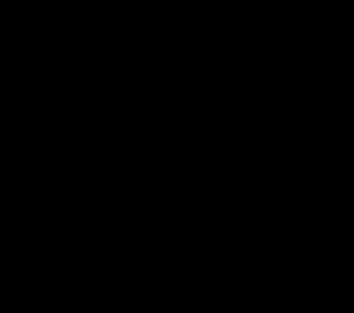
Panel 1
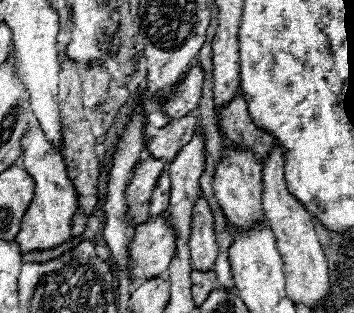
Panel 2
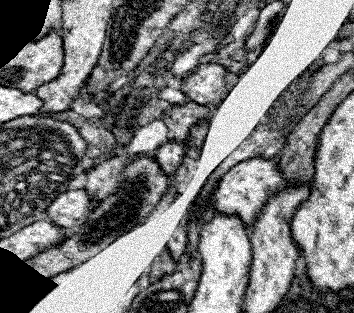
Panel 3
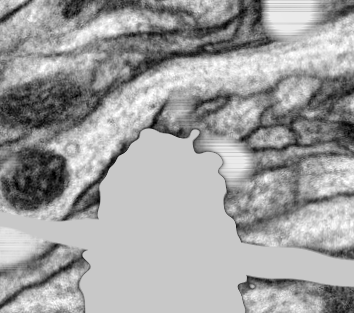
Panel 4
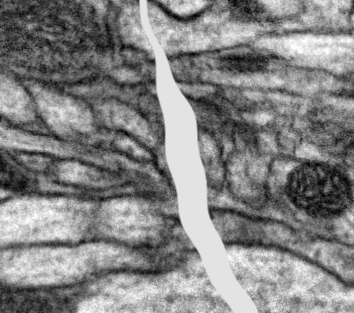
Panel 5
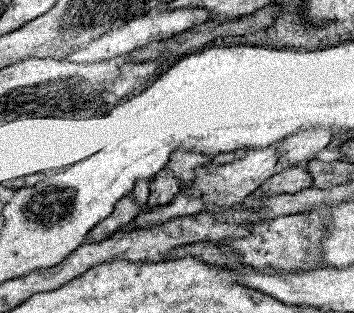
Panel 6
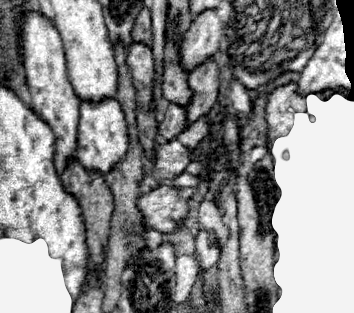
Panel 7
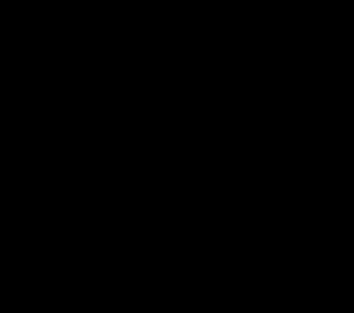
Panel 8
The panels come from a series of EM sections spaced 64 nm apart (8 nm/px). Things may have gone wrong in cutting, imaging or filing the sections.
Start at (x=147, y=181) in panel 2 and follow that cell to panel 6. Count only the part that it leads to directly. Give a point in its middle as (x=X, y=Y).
(x=179, y=169)

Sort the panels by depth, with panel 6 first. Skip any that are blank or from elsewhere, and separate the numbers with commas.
6, 4, 2, 5, 7, 3

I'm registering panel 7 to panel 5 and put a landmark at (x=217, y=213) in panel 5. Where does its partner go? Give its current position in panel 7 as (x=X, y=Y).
(x=109, y=187)

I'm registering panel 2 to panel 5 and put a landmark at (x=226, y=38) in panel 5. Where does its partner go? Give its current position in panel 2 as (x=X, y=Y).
(x=41, y=139)

